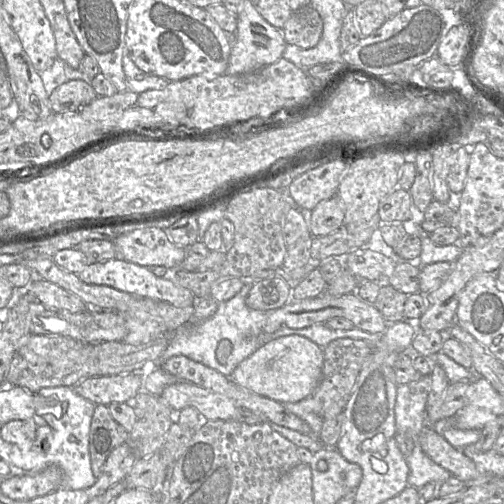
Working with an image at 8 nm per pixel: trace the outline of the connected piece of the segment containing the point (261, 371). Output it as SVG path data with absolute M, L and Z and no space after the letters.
M289 335L261 344L229 377L234 383L279 403L299 402L317 388L323 367L323 348L300 335Z

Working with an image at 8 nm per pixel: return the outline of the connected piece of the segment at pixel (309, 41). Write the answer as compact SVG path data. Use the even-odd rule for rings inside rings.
M309 5L292 12L281 31L287 44L313 48L321 38L323 22L318 12Z

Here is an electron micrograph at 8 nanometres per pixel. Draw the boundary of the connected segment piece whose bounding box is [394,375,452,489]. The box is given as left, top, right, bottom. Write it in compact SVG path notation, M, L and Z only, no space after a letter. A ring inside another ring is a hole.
M425 375L417 381L397 386L394 406L395 440L409 467L408 486L417 489L430 482L441 483L452 476L446 469L431 460L420 445L420 435L426 426L425 406L431 385L430 375Z

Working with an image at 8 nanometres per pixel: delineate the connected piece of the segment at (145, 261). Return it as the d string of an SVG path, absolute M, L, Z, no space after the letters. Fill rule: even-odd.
M158 227L138 228L119 236L113 241L118 257L144 267L163 266L167 269L180 267L186 249L174 244L167 233Z

